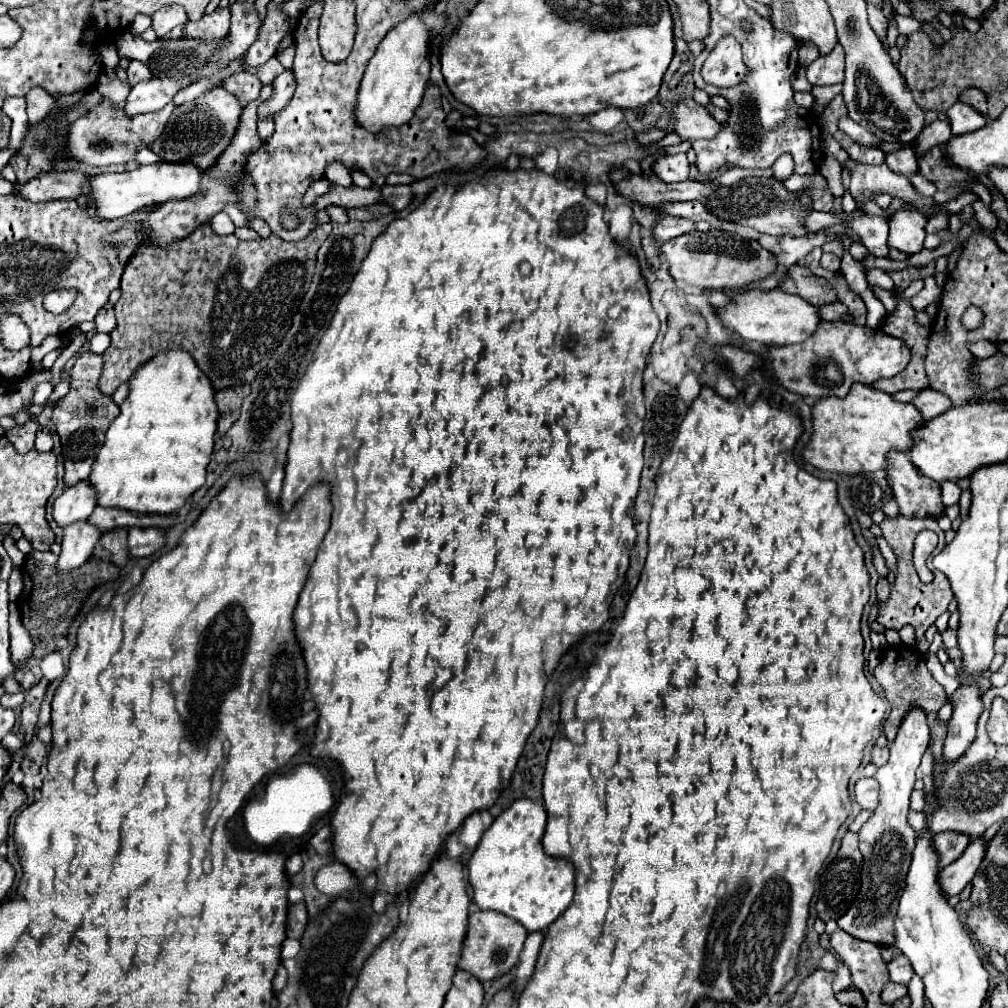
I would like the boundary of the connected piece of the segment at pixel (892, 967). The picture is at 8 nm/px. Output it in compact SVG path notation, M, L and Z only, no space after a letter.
M899 954L889 962L889 976L893 982L907 984L915 976L915 972L913 972L911 964L907 962L907 958L903 958L903 954Z

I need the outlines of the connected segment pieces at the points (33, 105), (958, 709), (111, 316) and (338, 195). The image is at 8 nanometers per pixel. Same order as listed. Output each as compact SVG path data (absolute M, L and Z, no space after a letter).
M33 88L25 100L27 100L27 114L29 114L29 126L37 126L39 120L43 120L55 104L75 104L81 98L81 94L71 94L71 96L51 96L41 88Z
M963 682L951 698L955 710L949 720L949 732L947 732L947 740L943 748L943 756L947 762L959 758L967 750L967 746L975 740L977 718L983 710L979 696L981 692L977 684Z
M107 302L107 306L103 306L103 310L99 310L99 314L95 316L95 330L105 332L105 328L107 328L107 334L111 334L115 328L115 312L111 302Z
M331 184L329 192L325 192L323 196L319 196L315 200L315 208L323 210L329 204L339 204L343 208L355 208L355 206L371 206L375 202L381 202L379 192L369 190L369 188L361 188L361 186L339 186L339 184Z

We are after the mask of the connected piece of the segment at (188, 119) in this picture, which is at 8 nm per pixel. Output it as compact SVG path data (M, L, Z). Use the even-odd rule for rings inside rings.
M221 86L207 90L197 100L181 104L173 110L171 122L167 122L167 130L163 130L163 134L151 142L149 150L153 150L165 162L193 162L201 170L207 170L231 142L241 108L241 102Z

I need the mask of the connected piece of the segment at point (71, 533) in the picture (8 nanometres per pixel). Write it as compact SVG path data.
M73 522L71 526L65 526L63 542L61 542L61 554L57 560L57 568L63 572L71 572L79 568L91 554L95 544L99 542L101 534L91 526L91 522Z

